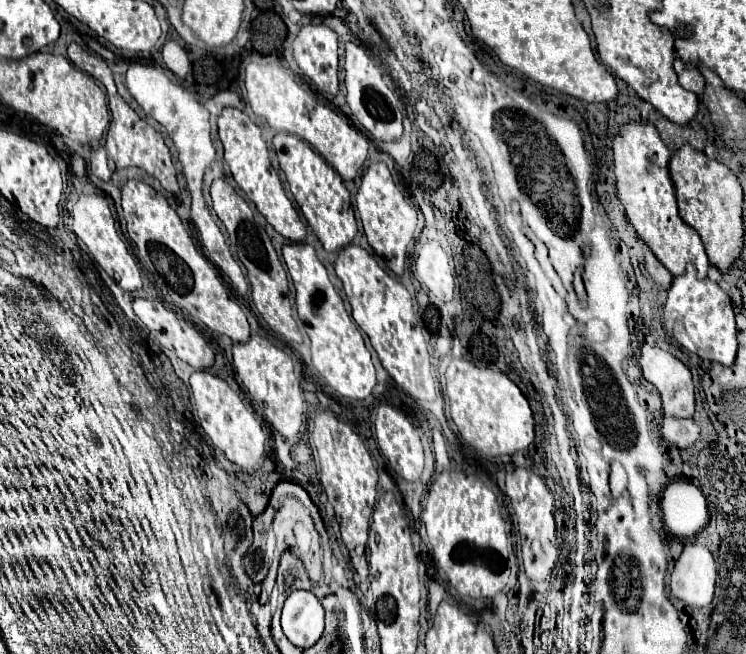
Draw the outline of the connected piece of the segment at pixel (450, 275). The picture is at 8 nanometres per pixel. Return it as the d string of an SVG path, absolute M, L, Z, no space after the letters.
M425 242L419 252L417 252L417 260L415 260L415 276L417 280L421 280L421 284L437 298L441 300L451 300L454 296L455 282L454 282L454 272L455 272L454 262L449 262L445 250L441 248L441 244L437 242Z

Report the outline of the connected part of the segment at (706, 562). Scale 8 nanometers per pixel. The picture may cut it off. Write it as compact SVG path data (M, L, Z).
M687 544L671 572L671 592L691 606L707 606L715 592L715 560L701 544Z

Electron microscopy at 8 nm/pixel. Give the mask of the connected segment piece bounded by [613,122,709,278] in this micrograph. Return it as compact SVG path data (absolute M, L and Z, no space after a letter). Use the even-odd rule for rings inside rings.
M627 122L621 126L613 140L613 166L615 166L615 194L637 230L639 238L651 248L657 260L673 274L683 274L687 264L695 264L699 278L707 276L709 260L699 234L687 226L677 214L675 186L669 174L671 152L659 138L651 122Z

